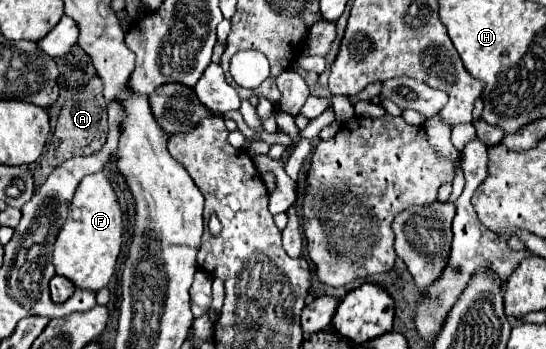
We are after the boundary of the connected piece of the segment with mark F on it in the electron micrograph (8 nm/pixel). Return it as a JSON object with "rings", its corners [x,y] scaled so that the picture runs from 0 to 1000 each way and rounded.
{"rings":[[[190,493],[158,504],[132,567],[125,625],[99,699],[103,785],[121,791],[139,825],[183,831],[194,819],[212,774],[216,728],[227,693],[227,613],[216,585],[209,527]]]}

